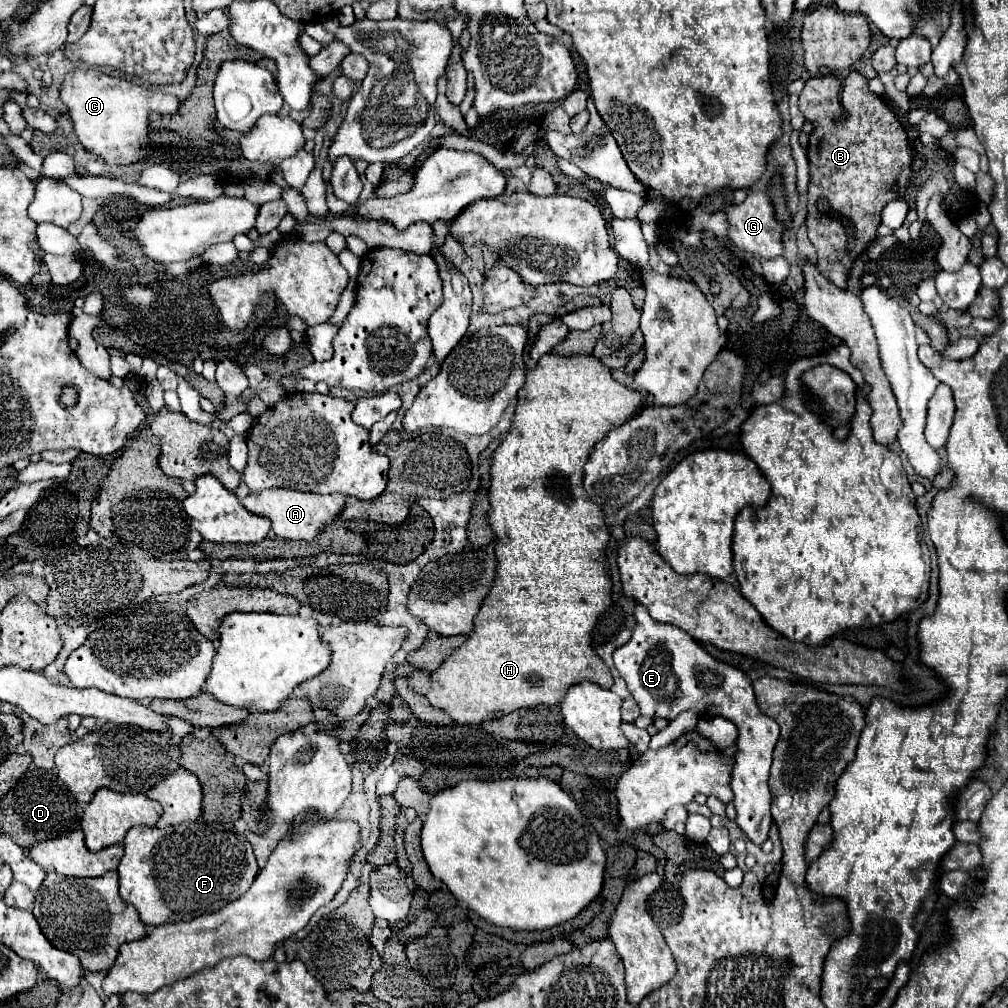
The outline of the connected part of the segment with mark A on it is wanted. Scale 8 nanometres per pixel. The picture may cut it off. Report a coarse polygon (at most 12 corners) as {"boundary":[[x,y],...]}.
{"boundary":[[285,488],[249,494],[243,506],[277,536],[313,540],[345,508],[343,494]]}

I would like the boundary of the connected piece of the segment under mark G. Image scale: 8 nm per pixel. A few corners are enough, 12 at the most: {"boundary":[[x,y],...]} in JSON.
{"boundary":[[749,192],[727,208],[737,248],[783,254],[783,226],[769,194]]}

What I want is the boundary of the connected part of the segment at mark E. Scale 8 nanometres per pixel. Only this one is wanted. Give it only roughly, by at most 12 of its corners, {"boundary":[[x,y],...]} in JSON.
{"boundary":[[635,606],[615,668],[643,716],[681,710],[739,728],[735,822],[753,844],[773,822],[777,722],[745,672]]}

